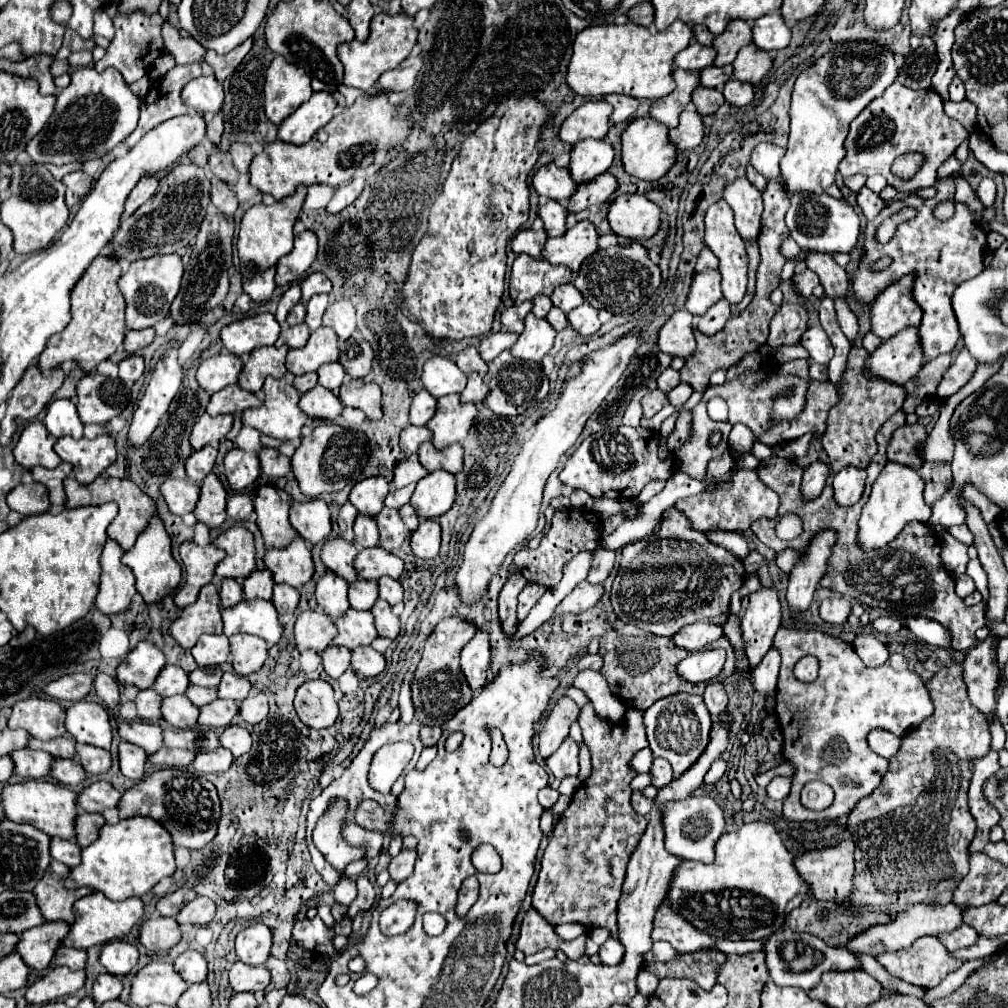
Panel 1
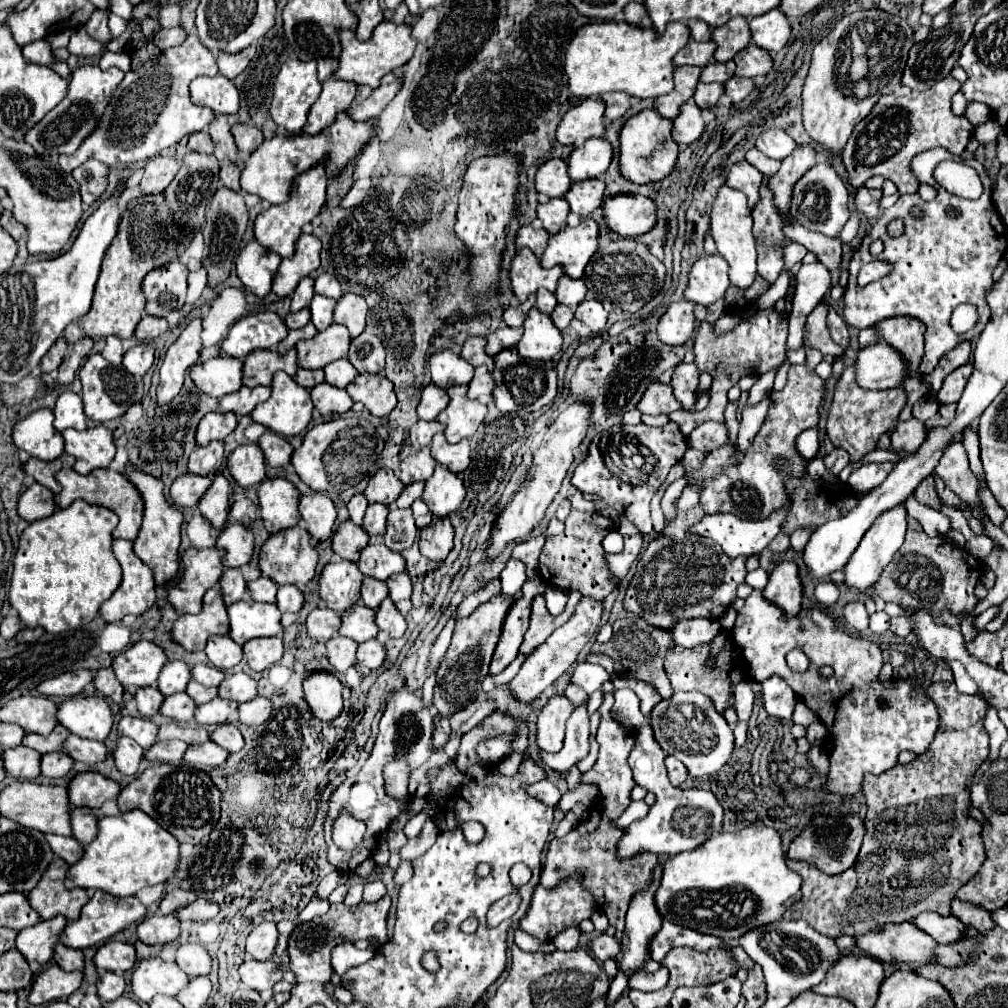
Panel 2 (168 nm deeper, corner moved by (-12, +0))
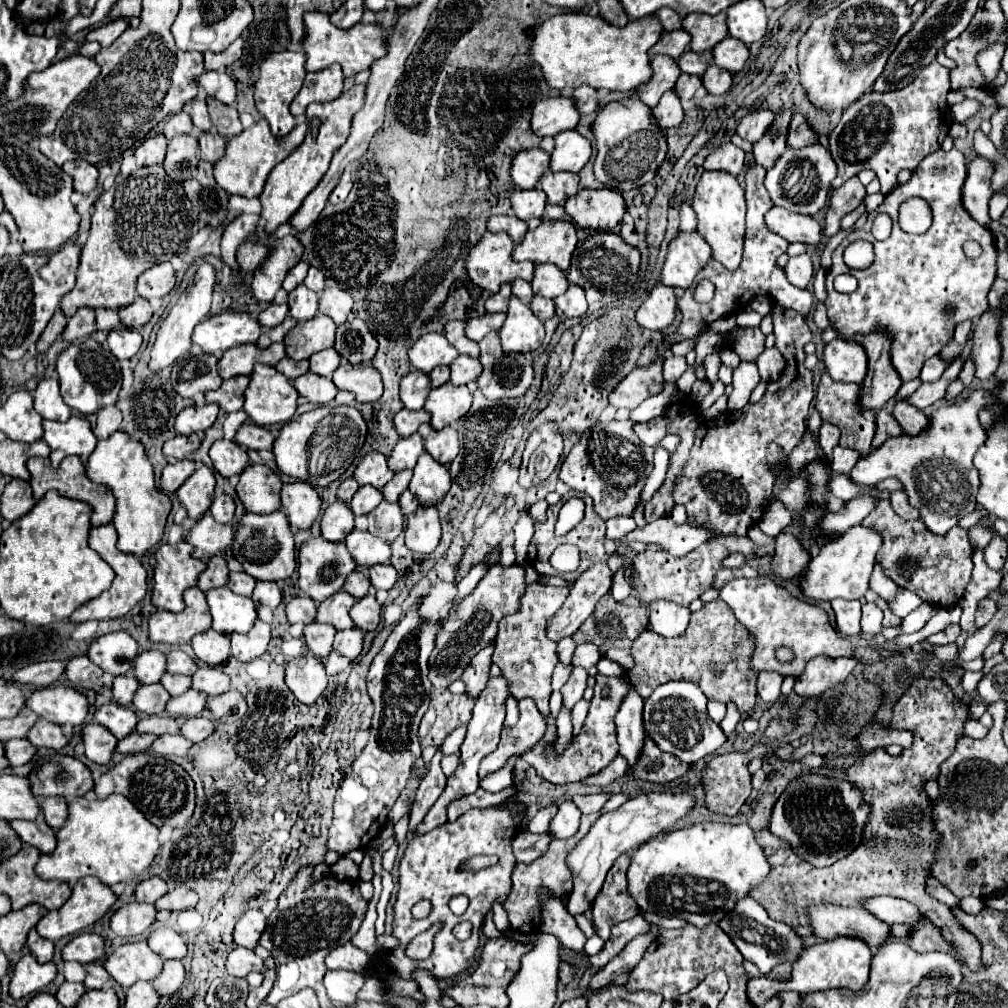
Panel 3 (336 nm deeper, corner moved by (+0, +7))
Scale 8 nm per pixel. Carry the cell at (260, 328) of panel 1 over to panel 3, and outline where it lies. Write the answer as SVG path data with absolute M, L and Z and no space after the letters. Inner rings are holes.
M222 312L216 316L206 318L202 324L194 328L192 342L198 344L206 354L214 354L216 358L222 356L224 350L256 342L262 332L258 320L250 318L244 312Z

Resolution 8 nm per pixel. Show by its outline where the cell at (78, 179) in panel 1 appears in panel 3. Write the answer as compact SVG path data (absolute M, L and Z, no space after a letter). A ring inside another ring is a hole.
M86 160L66 162L66 164L62 166L62 170L74 178L74 190L76 190L76 192L88 194L88 192L92 192L92 190L96 188L98 170L96 170L96 166L88 164Z

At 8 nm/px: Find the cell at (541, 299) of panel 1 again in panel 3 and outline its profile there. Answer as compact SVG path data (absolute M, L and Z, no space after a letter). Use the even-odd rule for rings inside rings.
M520 278L512 282L512 294L518 296L524 304L530 304L530 300L534 298L534 292L532 292L530 284L526 280L520 280Z

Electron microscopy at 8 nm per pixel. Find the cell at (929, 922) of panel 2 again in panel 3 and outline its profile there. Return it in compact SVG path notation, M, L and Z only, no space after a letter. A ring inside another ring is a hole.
M892 896L866 898L860 906L886 924L896 924L896 922L916 924L922 918L920 910L914 904L900 898L892 898Z

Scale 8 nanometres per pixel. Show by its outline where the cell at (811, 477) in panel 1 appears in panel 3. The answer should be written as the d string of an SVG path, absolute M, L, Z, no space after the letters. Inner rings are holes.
M822 422L822 426L820 426L820 448L824 450L826 456L832 456L832 450L838 446L838 438L840 438L838 428L834 428L834 424Z

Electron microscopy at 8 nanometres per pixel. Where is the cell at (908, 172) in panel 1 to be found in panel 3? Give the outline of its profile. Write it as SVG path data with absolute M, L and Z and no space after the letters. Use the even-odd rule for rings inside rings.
M938 150L926 156L920 166L912 172L906 184L896 186L886 194L884 202L876 212L872 212L864 228L856 230L832 254L832 268L826 274L826 308L832 328L842 340L852 340L856 334L886 332L892 340L890 362L894 364L902 382L920 376L924 362L950 342L954 336L954 326L962 320L972 320L986 312L988 292L996 280L996 246L994 236L988 228L972 220L972 216L962 206L962 184L966 180L966 158L958 150ZM908 198L924 198L932 210L932 226L922 236L906 234L898 226L898 206ZM886 212L896 214L894 228L888 240L878 242L870 228L876 214ZM856 238L864 238L874 244L876 260L866 270L852 270L844 264L842 252ZM966 240L976 240L982 246L982 256L970 260L964 256L962 244ZM838 274L852 274L858 278L858 290L852 294L840 294L832 288L832 280Z

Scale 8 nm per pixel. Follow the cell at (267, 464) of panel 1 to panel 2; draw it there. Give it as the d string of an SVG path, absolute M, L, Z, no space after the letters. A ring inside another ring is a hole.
M266 431L260 437L260 449L264 451L264 457L266 457L270 467L284 467L284 465L288 465L290 463L290 455L294 451L292 445L284 437L280 437L280 435L272 433L272 431Z

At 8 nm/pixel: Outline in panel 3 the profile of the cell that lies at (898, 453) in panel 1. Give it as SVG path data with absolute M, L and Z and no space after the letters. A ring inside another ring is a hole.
M882 408L878 414L876 414L876 434L874 434L874 440L872 440L872 446L878 448L882 442L886 442L888 438L894 438L894 436L900 436L902 434L902 428L900 424L896 422L896 418L892 416L890 410Z

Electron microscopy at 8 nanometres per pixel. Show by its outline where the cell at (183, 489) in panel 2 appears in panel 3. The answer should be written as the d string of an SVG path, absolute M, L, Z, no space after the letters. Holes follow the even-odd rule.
M186 458L186 460L178 460L178 462L172 462L168 464L164 470L162 470L162 478L160 478L160 488L168 494L176 492L184 482L186 478L190 478L190 474L196 470L196 464Z

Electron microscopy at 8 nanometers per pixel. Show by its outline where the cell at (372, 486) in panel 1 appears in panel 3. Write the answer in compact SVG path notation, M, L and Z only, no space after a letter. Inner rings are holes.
M368 452L356 466L354 478L358 480L360 486L364 484L372 484L374 488L382 488L390 478L394 476L394 472L388 468L386 464L386 456L380 452Z

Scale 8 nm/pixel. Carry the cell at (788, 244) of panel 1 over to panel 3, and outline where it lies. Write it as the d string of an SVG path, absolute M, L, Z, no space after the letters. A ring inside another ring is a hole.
M780 110L776 112L774 124L766 130L766 136L754 144L754 160L756 164L762 164L766 170L774 166L774 160L784 152L786 148L786 132L790 126L790 120L794 116L794 110Z

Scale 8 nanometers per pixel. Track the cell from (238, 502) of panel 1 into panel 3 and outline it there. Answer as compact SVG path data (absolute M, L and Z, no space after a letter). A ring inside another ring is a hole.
M220 494L212 500L210 504L210 514L214 520L222 522L222 524L230 524L232 518L234 518L234 510L236 510L236 504L232 500L232 496L228 494Z

